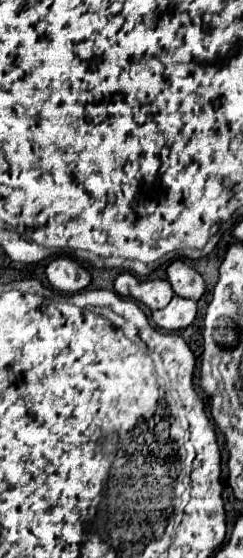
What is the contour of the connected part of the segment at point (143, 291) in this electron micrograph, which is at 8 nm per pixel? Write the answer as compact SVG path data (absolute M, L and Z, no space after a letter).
M123 272L115 278L115 292L123 298L137 300L145 304L149 310L163 308L173 296L171 284L167 280L149 280L149 278L137 278L129 272Z

